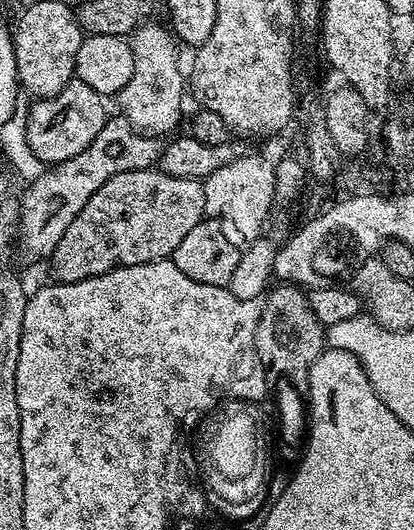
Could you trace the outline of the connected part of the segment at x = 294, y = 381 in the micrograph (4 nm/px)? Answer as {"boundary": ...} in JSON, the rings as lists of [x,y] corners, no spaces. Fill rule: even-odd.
{"boundary":[[[294,284],[272,285],[262,299],[262,303],[263,311],[261,312],[261,320],[257,324],[257,336],[255,337],[257,356],[261,360],[261,364],[268,371],[274,372],[276,370],[276,375],[290,381],[292,387],[306,387],[307,369],[311,367],[313,360],[317,360],[317,356],[321,356],[321,352],[325,349],[324,326],[319,323],[317,316],[313,316],[313,308],[309,308],[307,294]]]}

